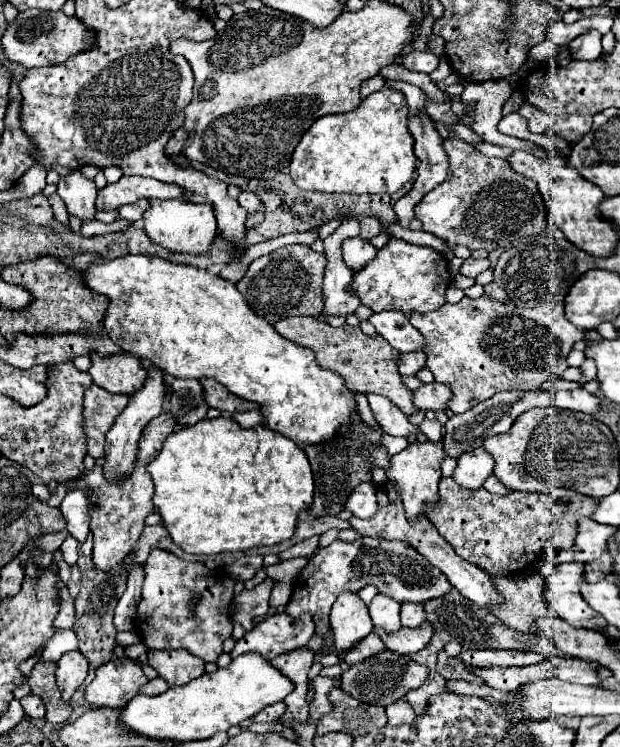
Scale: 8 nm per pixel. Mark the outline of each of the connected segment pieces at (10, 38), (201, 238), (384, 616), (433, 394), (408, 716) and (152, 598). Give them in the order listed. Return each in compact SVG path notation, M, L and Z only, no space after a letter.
M26 9L26 11L18 13L18 17L12 23L8 23L8 27L2 35L4 55L10 61L22 65L24 69L62 63L70 55L90 49L92 43L94 43L94 33L88 27L84 27L80 19L64 15L64 11L48 13L48 11L40 11L40 9Z
M150 199L150 209L144 213L144 231L152 243L188 255L206 255L216 239L216 217L210 205L196 205L178 199Z
M376 595L370 603L370 617L374 627L384 629L388 633L396 633L400 625L400 603L386 597L386 595Z
M426 383L414 391L414 405L418 409L432 409L432 411L446 411L446 403L452 399L452 389L444 387L444 383Z
M400 699L398 703L390 703L386 707L388 713L388 725L400 725L400 723L412 723L416 713L412 709L412 705L406 699Z
M156 549L150 551L146 563L144 563L144 587L142 587L142 599L138 605L138 617L136 625L140 631L140 637L148 651L154 649L186 649L188 653L204 659L206 663L214 663L224 651L222 643L226 637L232 635L232 621L230 621L230 605L234 599L234 579L228 573L214 573L204 563L198 561L184 561L170 551Z

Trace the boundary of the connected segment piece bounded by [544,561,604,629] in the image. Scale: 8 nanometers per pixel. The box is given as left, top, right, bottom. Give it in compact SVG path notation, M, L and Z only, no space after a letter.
M560 563L556 571L545 579L545 600L572 627L598 629L604 625L604 619L584 603L580 595L582 579L584 563Z

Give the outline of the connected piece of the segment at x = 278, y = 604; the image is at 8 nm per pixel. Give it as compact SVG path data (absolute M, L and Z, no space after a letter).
M276 583L272 589L272 595L270 595L270 607L272 609L286 607L290 601L290 595L292 595L292 587L288 583Z

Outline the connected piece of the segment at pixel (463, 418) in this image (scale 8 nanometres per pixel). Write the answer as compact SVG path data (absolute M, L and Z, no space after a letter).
M538 389L538 391L504 391L504 393L496 393L492 399L482 401L478 405L474 405L472 409L468 409L462 415L454 415L452 419L448 419L446 433L444 433L444 451L448 457L458 459L462 453L472 451L476 447L482 447L484 439L496 435L496 433L506 433L512 423L516 421L516 417L532 407L549 407L552 406L554 395L546 389Z

